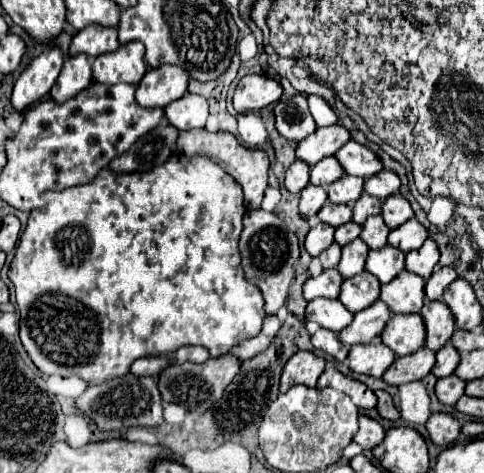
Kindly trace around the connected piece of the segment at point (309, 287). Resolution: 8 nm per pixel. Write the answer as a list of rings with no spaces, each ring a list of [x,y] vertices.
[[[324,270],[316,278],[308,278],[304,284],[304,298],[310,302],[314,298],[338,298],[342,286],[342,276],[338,270]]]

